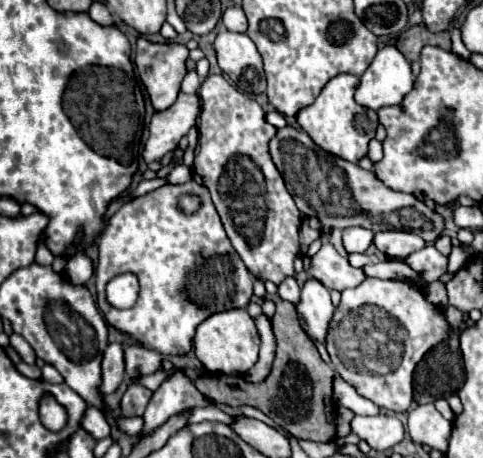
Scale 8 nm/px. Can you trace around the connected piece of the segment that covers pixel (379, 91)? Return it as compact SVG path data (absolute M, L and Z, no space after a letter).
M385 46L361 76L355 102L377 112L379 108L399 104L411 88L413 74L409 62L395 46Z

